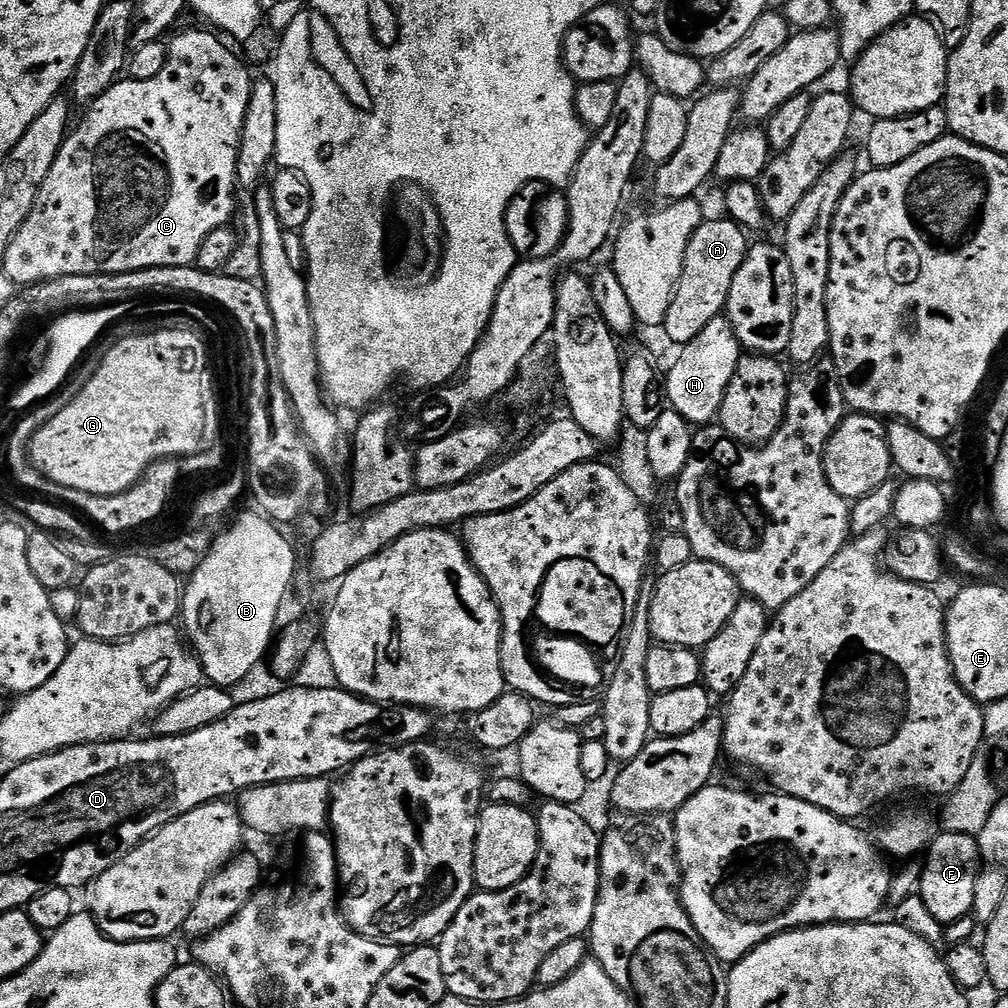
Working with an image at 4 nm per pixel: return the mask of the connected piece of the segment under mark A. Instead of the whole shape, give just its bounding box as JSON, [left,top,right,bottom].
[663,218,750,346]

